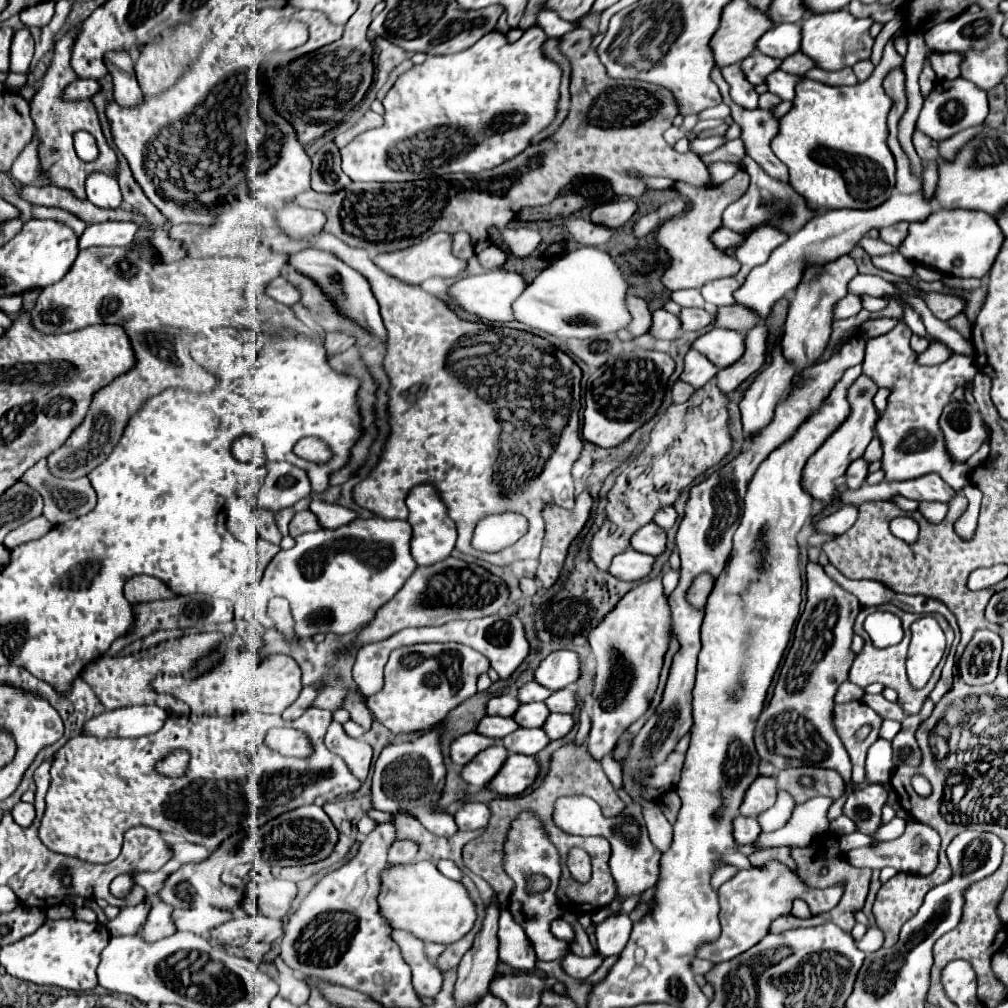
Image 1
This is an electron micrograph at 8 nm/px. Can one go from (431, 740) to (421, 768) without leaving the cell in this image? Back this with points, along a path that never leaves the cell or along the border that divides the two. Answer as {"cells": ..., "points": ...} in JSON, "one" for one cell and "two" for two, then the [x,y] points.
{"cells":"one","points":[[415,757]]}

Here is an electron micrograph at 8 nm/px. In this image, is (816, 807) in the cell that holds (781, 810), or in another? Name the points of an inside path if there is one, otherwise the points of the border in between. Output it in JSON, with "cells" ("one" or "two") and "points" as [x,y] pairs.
{"cells":"two","points":[[762,831],[764,833],[769,833],[774,832],[779,828],[782,828],[789,821],[789,818],[792,816],[795,806]]}

